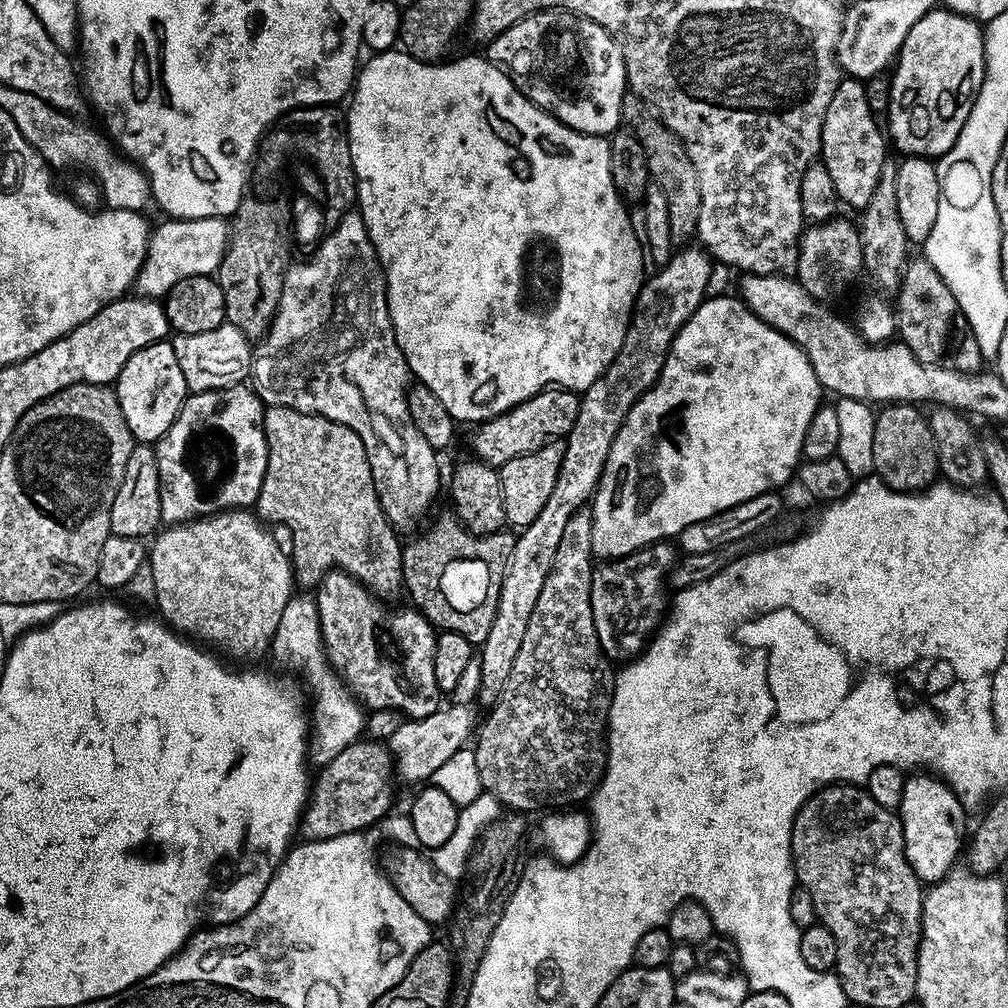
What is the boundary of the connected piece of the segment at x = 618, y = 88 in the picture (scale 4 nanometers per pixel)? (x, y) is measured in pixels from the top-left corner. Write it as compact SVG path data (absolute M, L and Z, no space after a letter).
M563 10L535 12L533 16L527 16L507 28L497 40L491 41L487 45L486 56L512 77L516 88L525 98L538 105L543 112L549 112L555 120L560 120L568 128L608 138L621 127L622 98L628 82L624 49L606 29L598 26L598 22Z

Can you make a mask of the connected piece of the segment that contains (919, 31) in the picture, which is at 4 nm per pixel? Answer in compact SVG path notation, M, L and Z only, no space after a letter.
M927 12L922 19L914 22L910 34L906 34L894 61L895 68L896 72L891 73L892 89L886 113L886 132L891 143L892 140L896 143L900 154L929 158L943 156L954 146L972 104L976 101L980 83L984 81L984 32L981 25L969 16L959 16L957 12Z

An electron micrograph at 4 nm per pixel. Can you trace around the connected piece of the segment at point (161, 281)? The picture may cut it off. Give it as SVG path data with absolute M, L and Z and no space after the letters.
M211 216L202 219L166 218L148 237L146 258L136 275L135 291L149 298L167 297L168 291L178 282L195 276L212 276L220 269L224 252L228 249L227 221Z

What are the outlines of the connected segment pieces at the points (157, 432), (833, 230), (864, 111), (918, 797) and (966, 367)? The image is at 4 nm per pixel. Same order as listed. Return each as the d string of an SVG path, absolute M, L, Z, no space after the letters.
M171 343L147 344L126 362L120 376L114 381L116 397L122 406L122 414L130 426L133 437L140 442L155 442L162 439L175 422L180 407L189 395L186 378L174 358Z
M833 218L831 220L809 223L800 234L799 262L796 264L794 276L795 279L799 280L802 287L804 287L806 294L810 294L815 300L821 302L832 302L828 300L838 299L864 272L859 227L853 221L851 224L848 220L840 219Z
M855 78L841 79L840 85L834 90L834 98L830 98L830 106L826 106L820 139L819 159L826 170L830 170L836 199L843 203L845 200L855 210L863 210L870 202L886 159L886 136L881 125L880 128L876 125L877 113L872 112L870 102L866 102L864 85L865 81Z
M909 775L905 779L898 815L904 831L904 853L908 865L921 882L931 886L953 871L957 863L956 855L959 852L961 855L962 845L966 840L966 832L964 836L966 809L945 781L935 775L927 775Z
M926 258L909 259L908 265L904 267L904 277L900 287L894 296L894 311L898 317L898 336L904 345L914 353L918 359L926 361L927 364L954 367L959 372L981 371L985 363L982 350L978 348L978 338L968 331L964 323L964 315L946 282L934 270L934 266Z

